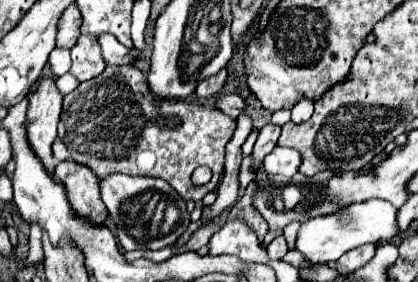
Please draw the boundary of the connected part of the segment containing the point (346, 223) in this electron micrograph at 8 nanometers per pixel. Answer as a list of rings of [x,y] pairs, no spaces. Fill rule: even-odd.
[[[370,199],[362,203],[352,203],[346,209],[340,209],[332,215],[322,215],[308,219],[300,225],[296,237],[296,249],[304,255],[310,263],[336,263],[344,253],[356,249],[366,243],[386,243],[398,235],[398,209],[392,207],[388,201]]]

